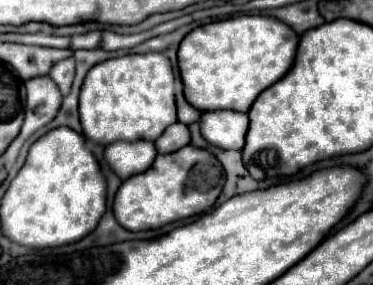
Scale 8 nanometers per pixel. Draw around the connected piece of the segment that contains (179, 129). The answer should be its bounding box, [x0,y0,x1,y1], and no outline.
[155,123,189,153]

